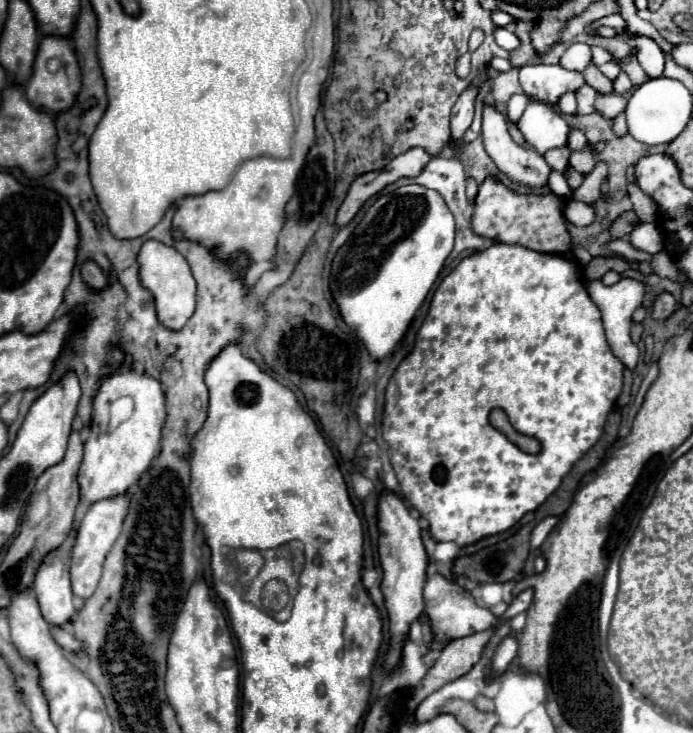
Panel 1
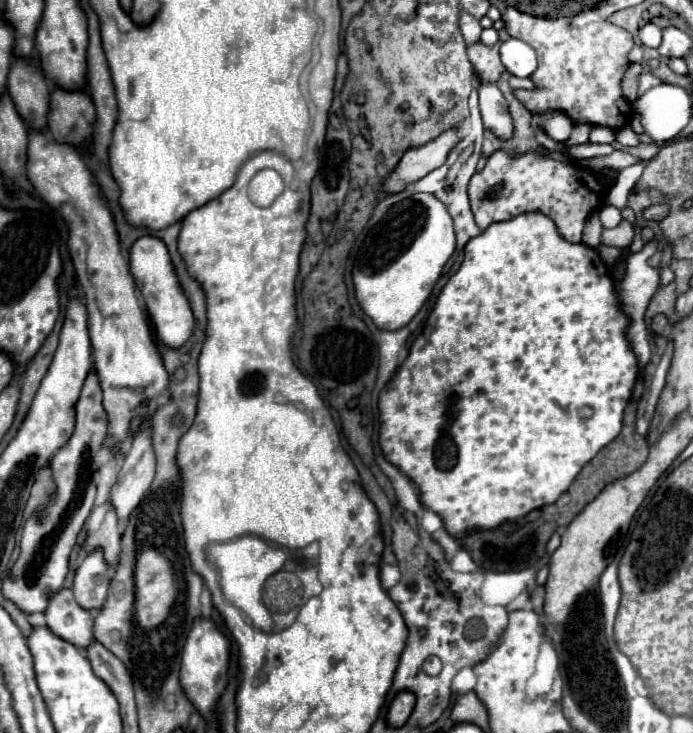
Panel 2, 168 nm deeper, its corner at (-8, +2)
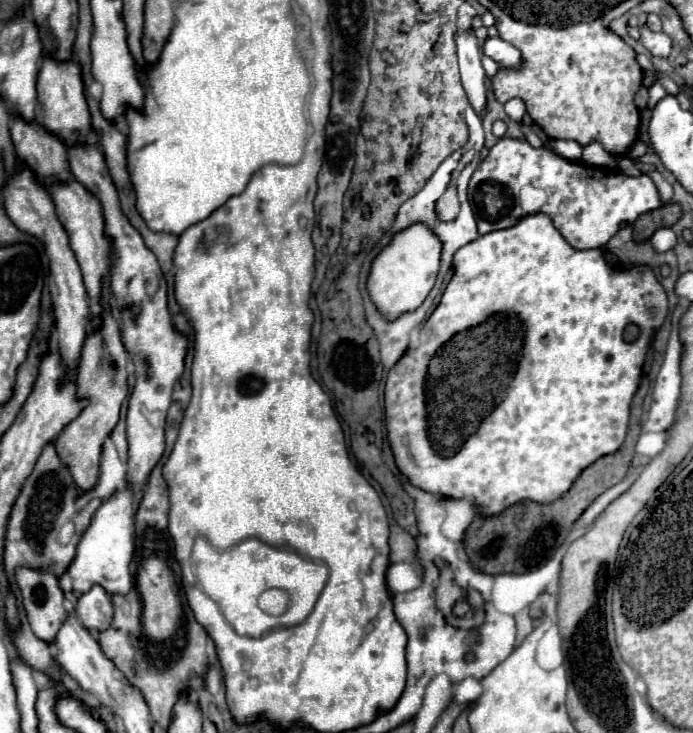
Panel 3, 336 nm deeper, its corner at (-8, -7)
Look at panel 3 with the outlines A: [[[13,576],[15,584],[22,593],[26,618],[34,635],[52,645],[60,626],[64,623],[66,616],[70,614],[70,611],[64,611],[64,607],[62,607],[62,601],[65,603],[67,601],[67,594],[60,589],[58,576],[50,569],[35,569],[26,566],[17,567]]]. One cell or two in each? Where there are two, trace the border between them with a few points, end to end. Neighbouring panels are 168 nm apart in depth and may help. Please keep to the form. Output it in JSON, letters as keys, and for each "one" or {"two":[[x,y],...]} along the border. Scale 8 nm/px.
{"A":"one"}

